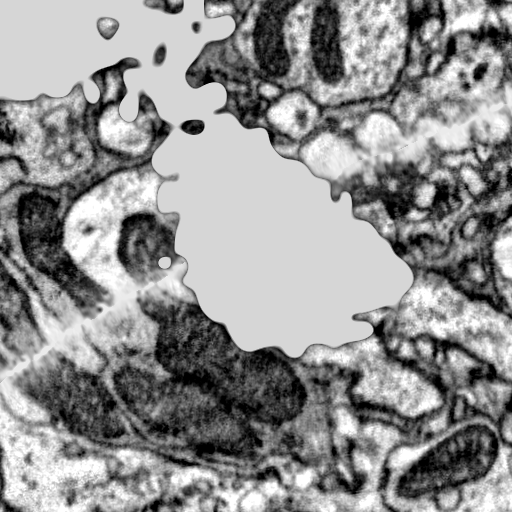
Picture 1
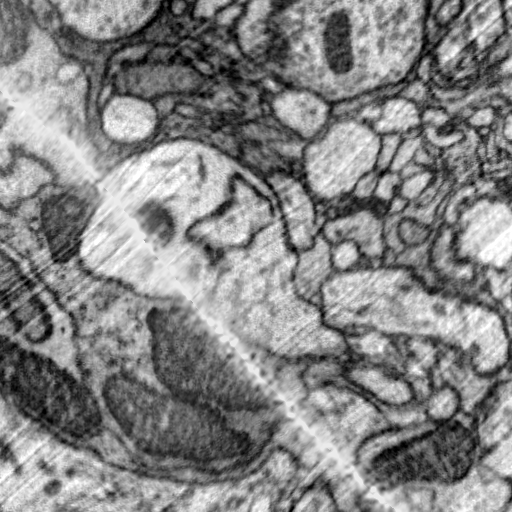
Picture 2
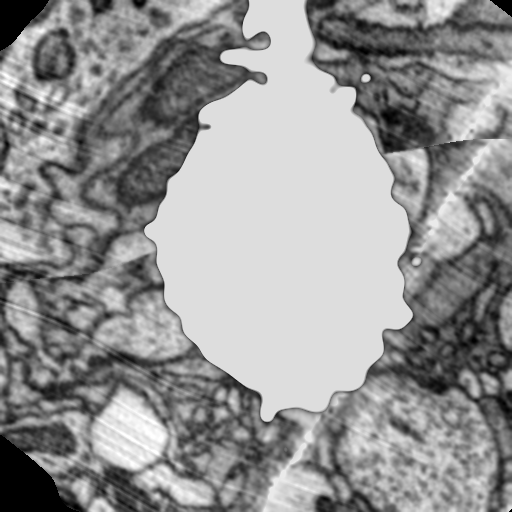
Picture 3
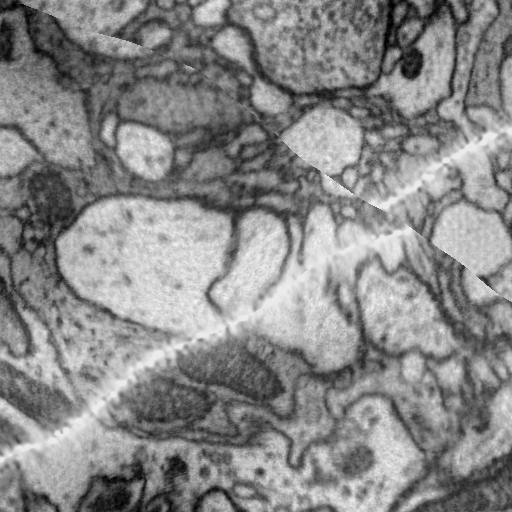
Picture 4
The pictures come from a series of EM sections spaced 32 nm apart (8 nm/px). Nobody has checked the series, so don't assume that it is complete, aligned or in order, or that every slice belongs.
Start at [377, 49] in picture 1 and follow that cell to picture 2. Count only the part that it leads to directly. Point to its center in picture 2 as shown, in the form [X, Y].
[349, 18]

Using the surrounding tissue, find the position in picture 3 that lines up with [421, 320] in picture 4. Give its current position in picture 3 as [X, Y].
[139, 333]

